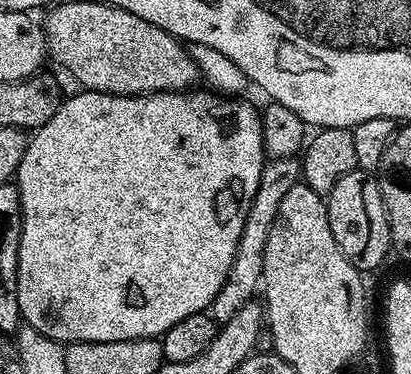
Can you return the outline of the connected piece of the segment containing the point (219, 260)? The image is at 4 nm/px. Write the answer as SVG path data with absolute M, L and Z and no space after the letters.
M76 91L76 96L68 95L60 104L57 114L45 122L45 126L34 129L30 133L25 158L21 158L17 173L19 190L19 205L23 215L21 238L19 239L19 269L17 270L17 298L19 299L19 315L29 327L35 327L41 334L53 340L58 340L64 346L80 344L81 342L121 342L122 340L140 340L141 338L161 338L169 330L169 326L177 326L177 322L189 318L189 314L207 312L213 298L217 298L217 290L225 286L225 278L229 274L229 266L233 266L233 258L237 254L237 242L241 242L241 230L245 227L245 218L249 214L249 206L253 202L253 194L257 194L257 186L261 182L261 170L265 163L263 139L261 138L260 113L251 104L246 104L243 98L232 98L230 95L216 94L214 91L195 92L146 92L143 96L114 96L104 92Z

